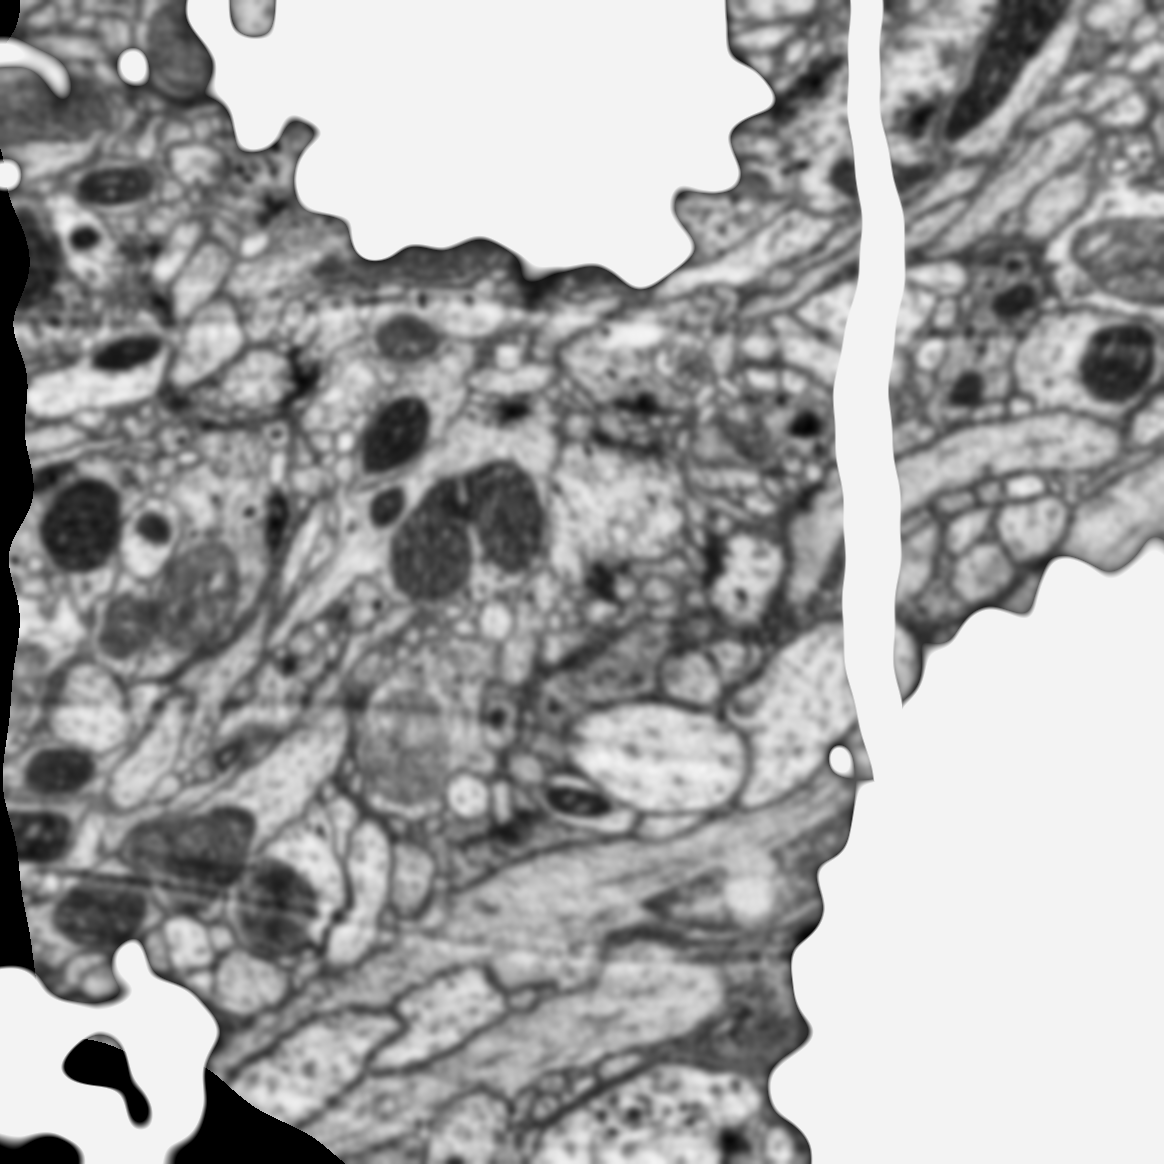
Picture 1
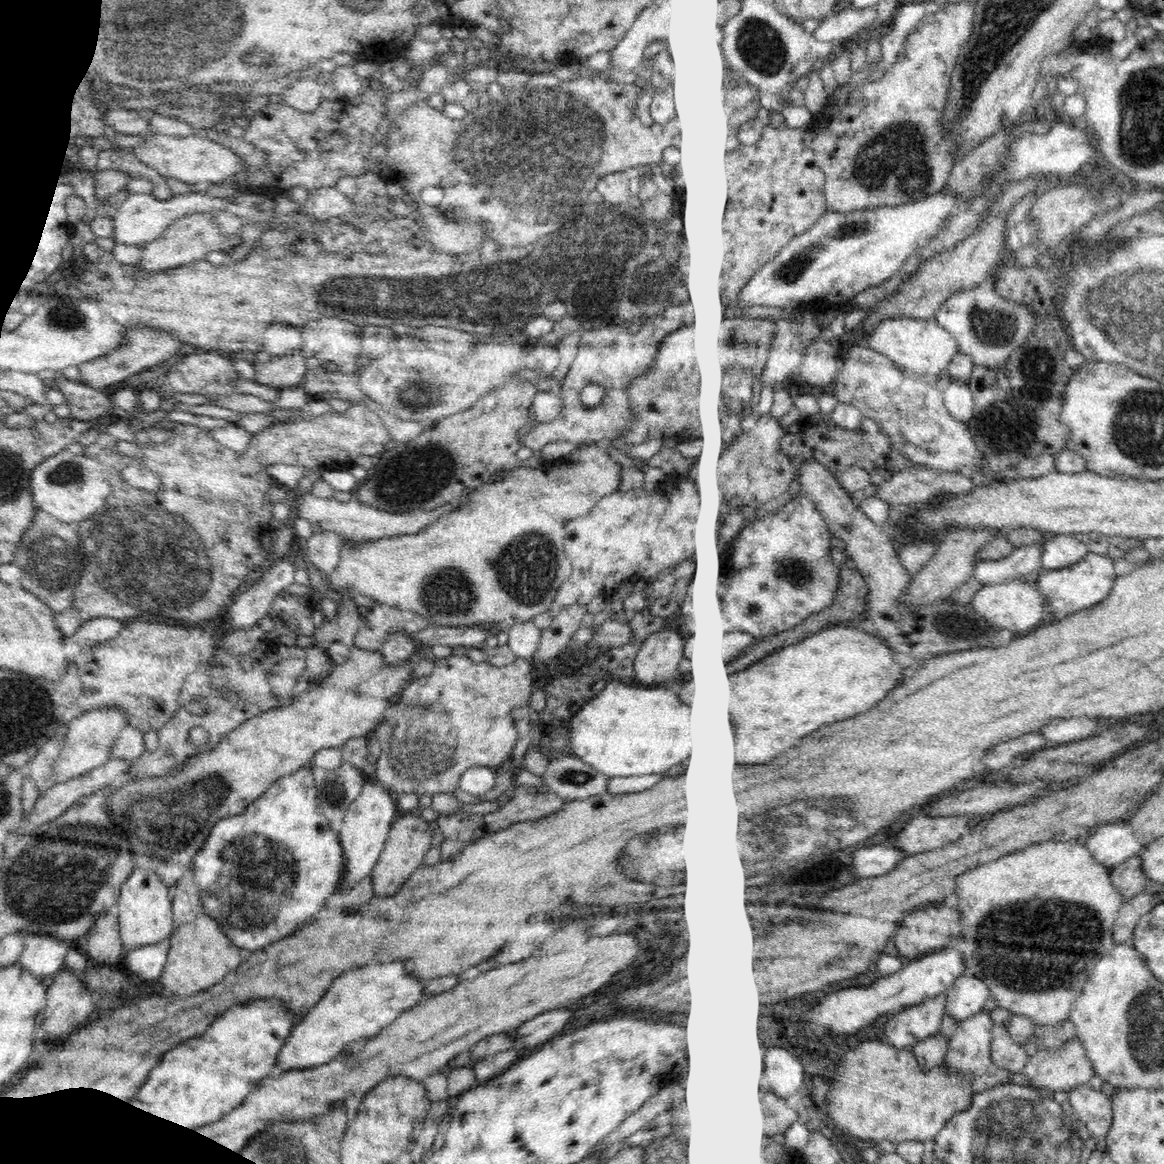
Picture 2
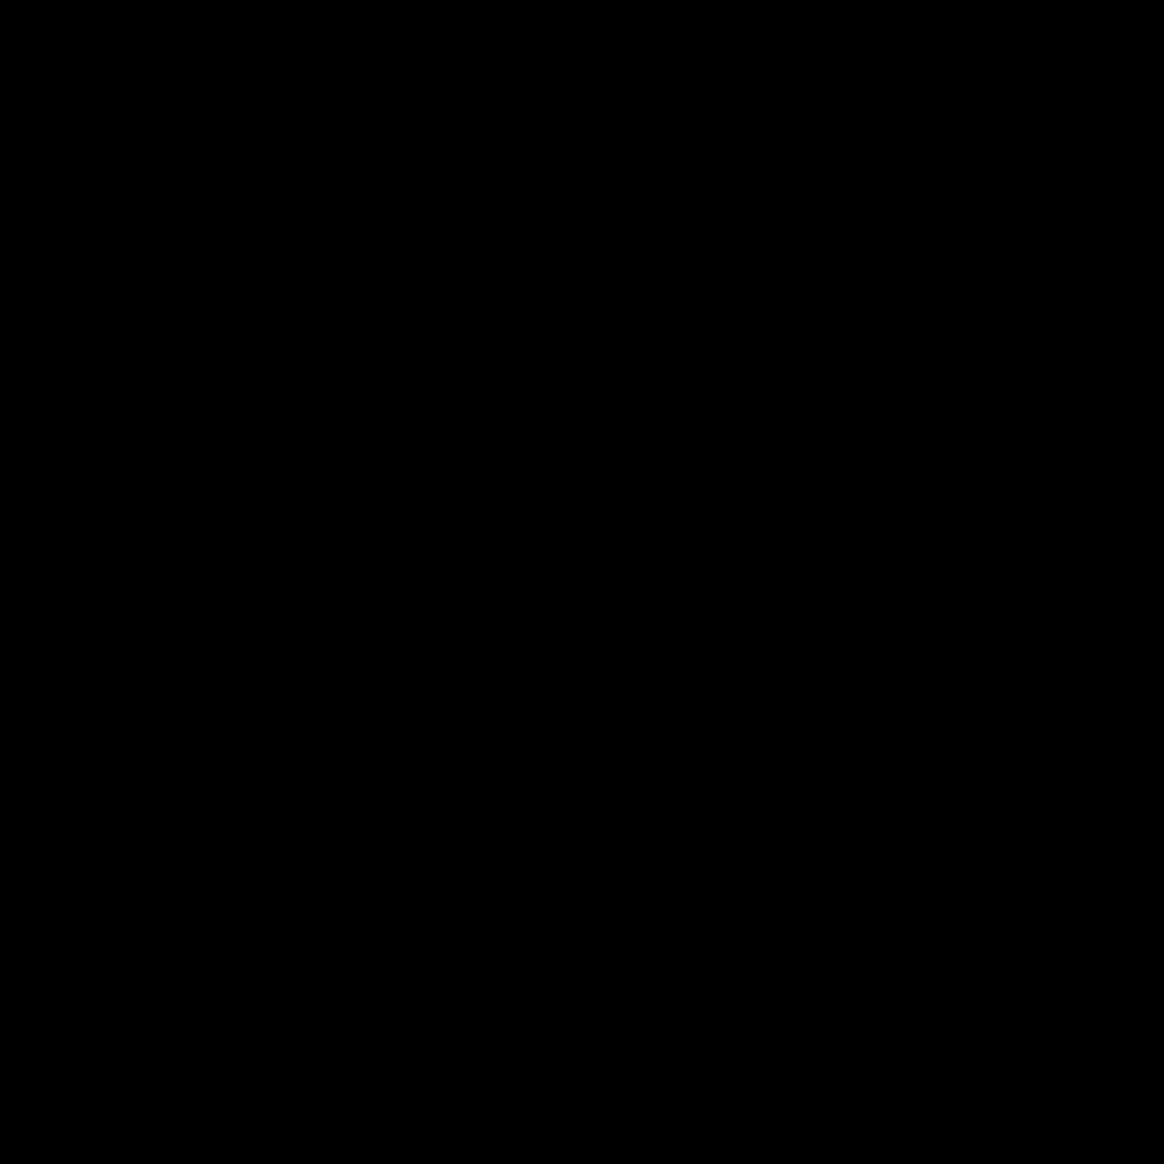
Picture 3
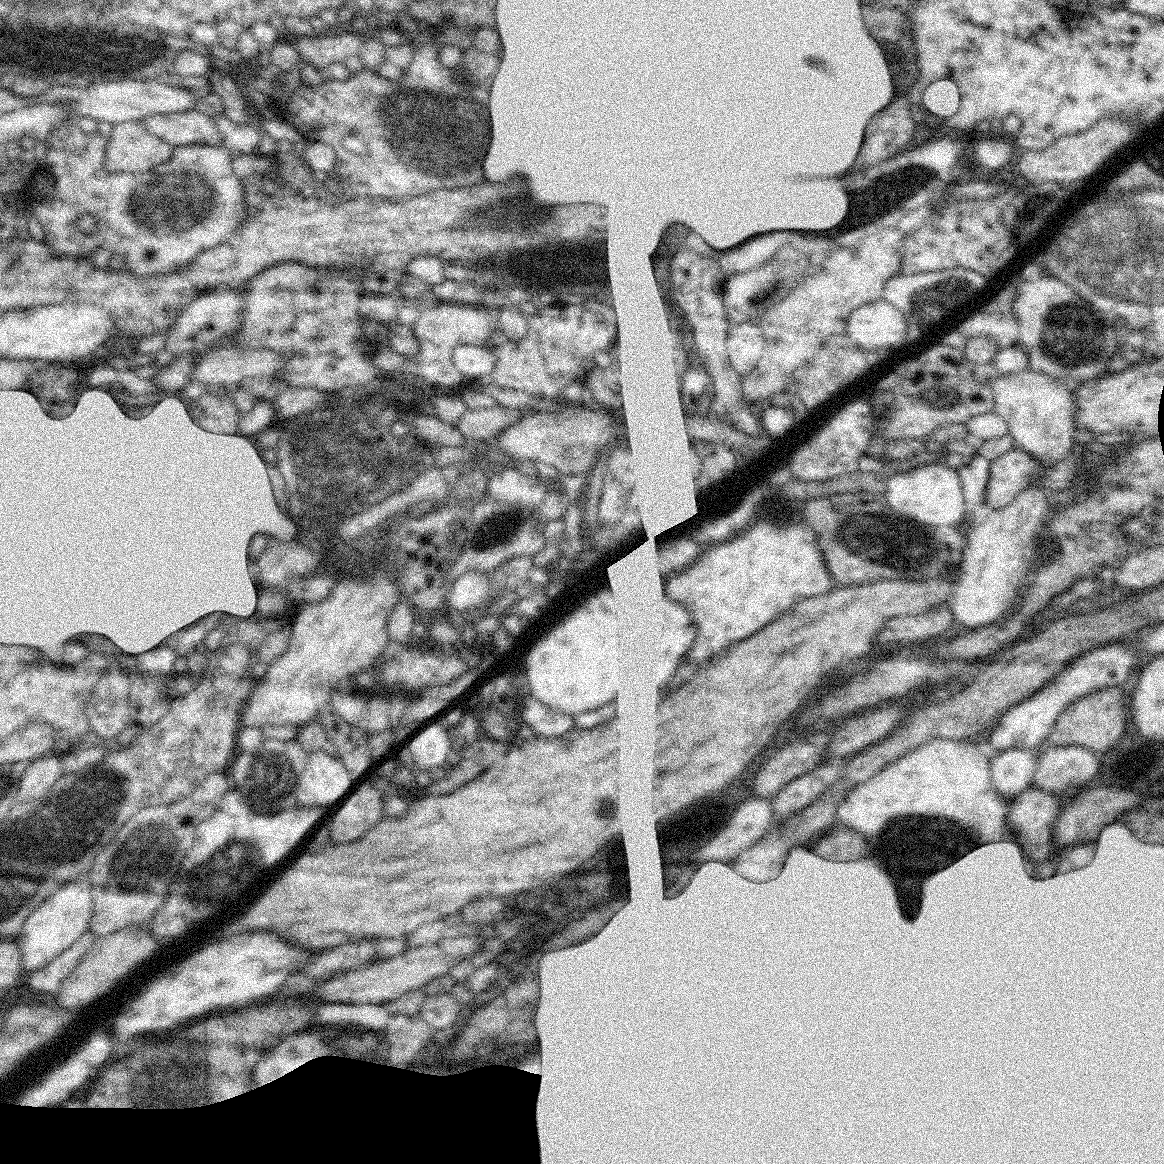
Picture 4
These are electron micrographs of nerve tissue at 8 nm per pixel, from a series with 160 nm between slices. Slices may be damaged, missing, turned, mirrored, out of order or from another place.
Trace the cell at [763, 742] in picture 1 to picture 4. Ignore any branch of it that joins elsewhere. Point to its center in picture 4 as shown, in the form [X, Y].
[729, 591]

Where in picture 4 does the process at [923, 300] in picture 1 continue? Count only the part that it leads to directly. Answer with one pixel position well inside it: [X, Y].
[878, 325]

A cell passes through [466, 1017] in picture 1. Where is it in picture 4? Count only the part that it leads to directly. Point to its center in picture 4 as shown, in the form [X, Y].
[248, 966]

